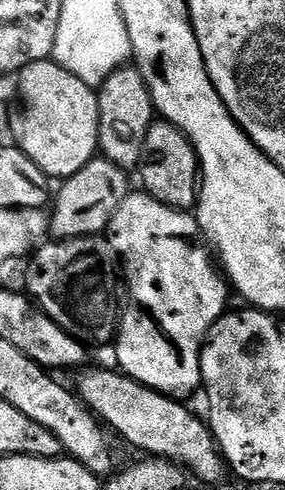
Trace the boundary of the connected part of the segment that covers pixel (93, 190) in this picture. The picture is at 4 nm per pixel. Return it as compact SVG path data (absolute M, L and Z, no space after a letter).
M94 156L87 165L80 167L76 175L65 178L62 185L57 186L50 213L50 233L55 238L67 237L97 237L105 234L110 227L110 221L116 215L120 203L124 203L126 194L131 192L132 185L127 170L116 167L107 157Z

